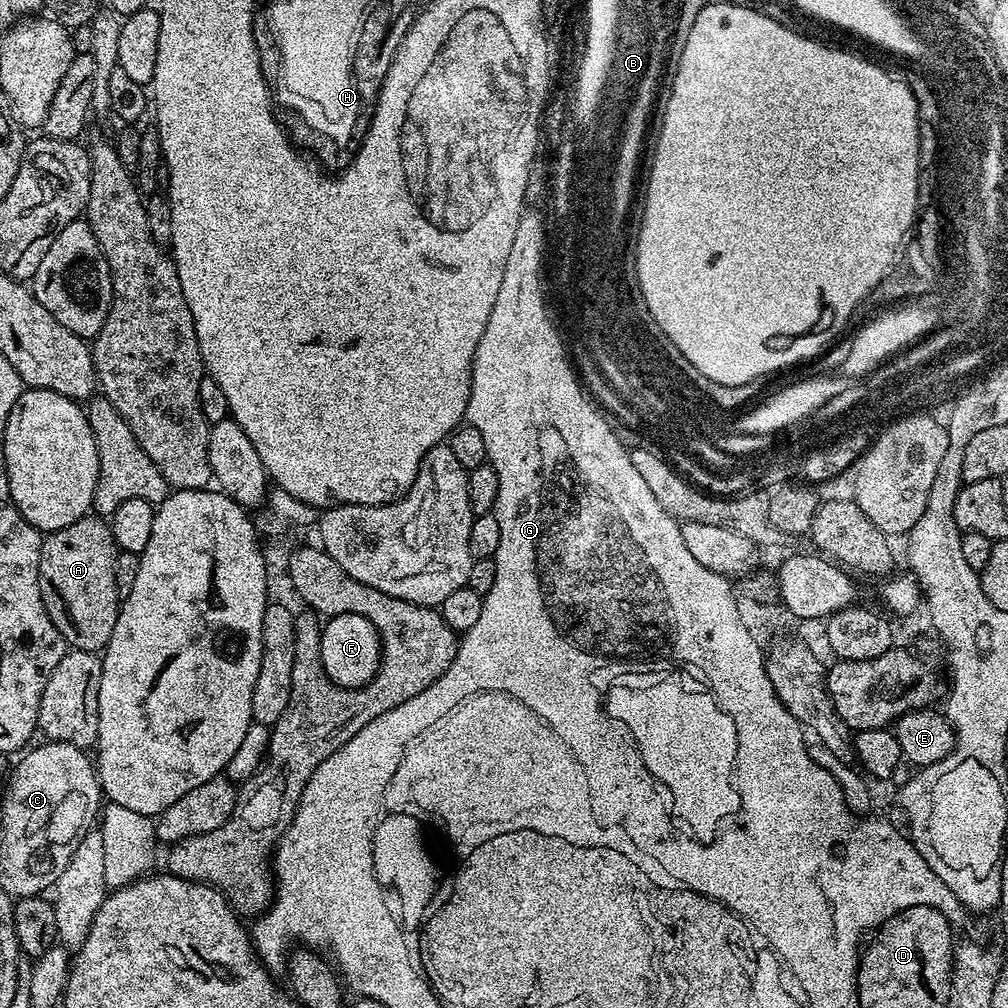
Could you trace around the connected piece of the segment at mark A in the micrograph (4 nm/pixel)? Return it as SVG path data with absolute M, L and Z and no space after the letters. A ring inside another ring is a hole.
M89 514L62 530L47 533L43 541L40 589L46 614L50 614L69 649L99 653L107 648L110 634L114 634L114 622L118 622L122 603L114 582L118 549L109 521Z

